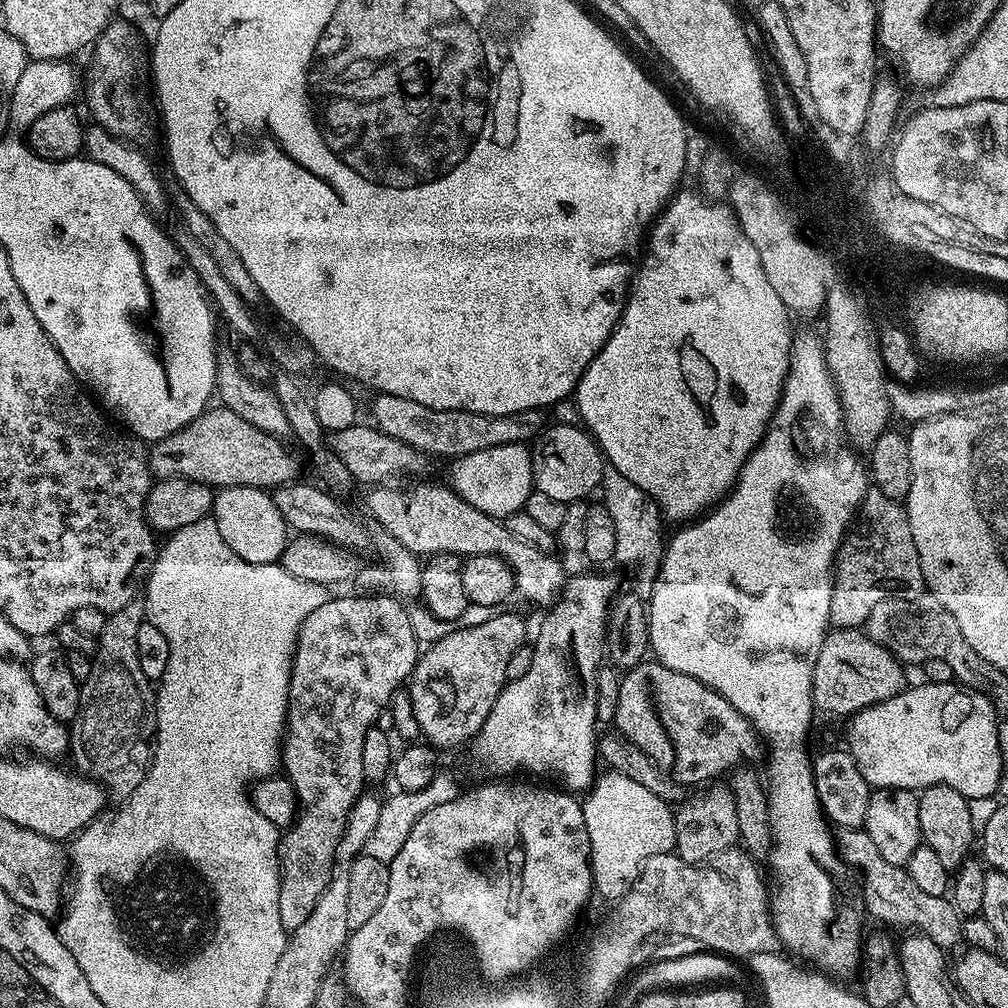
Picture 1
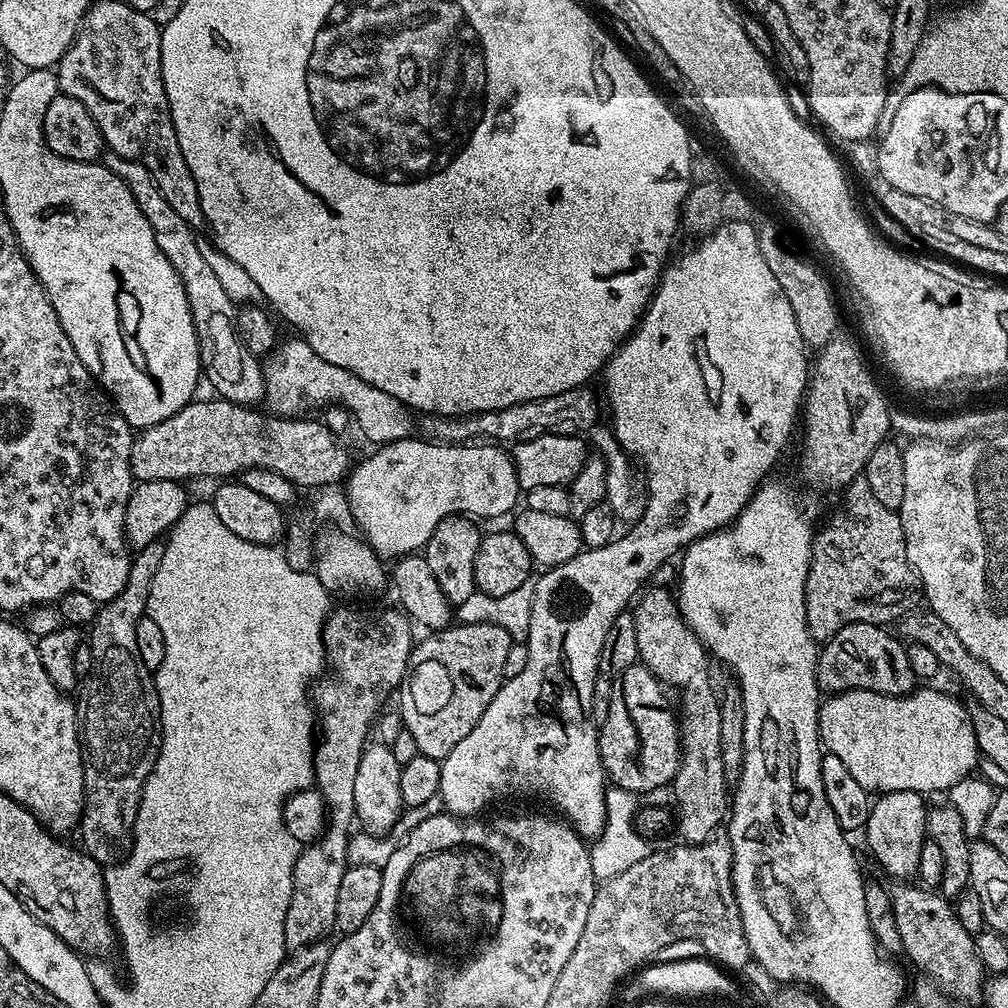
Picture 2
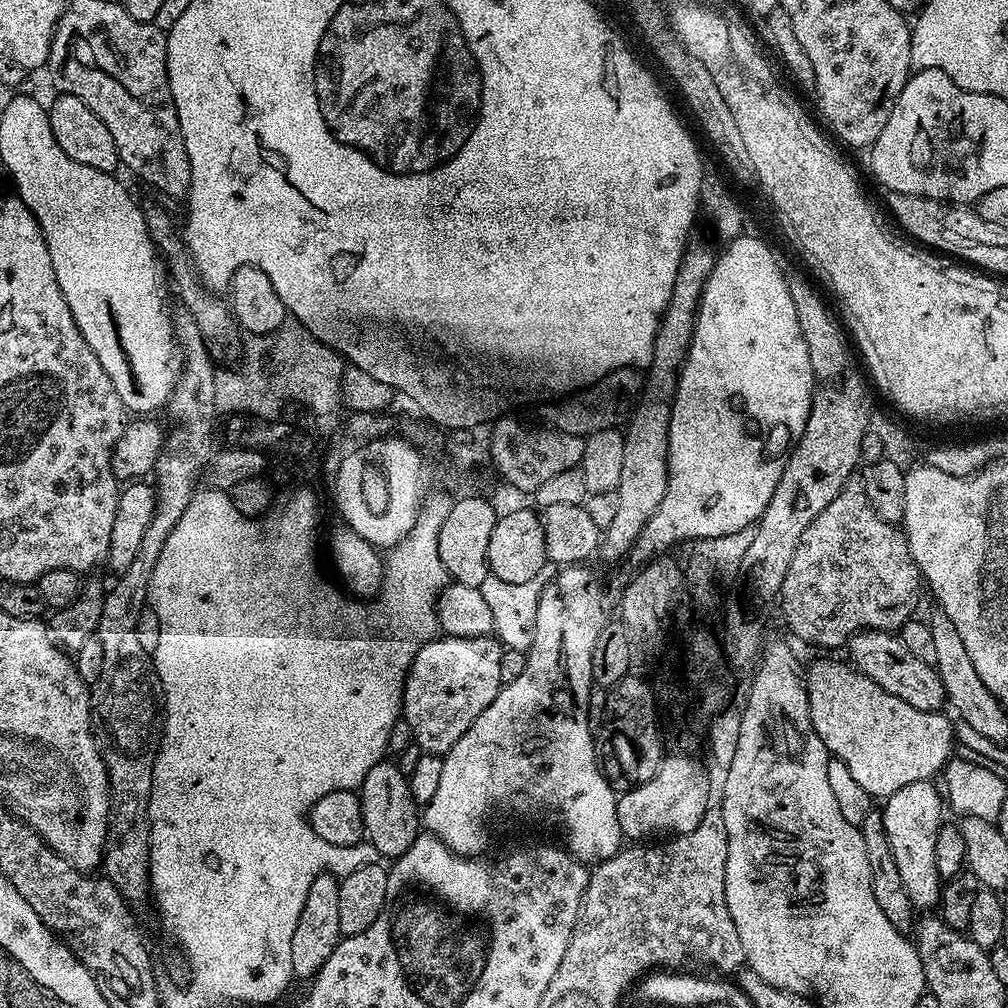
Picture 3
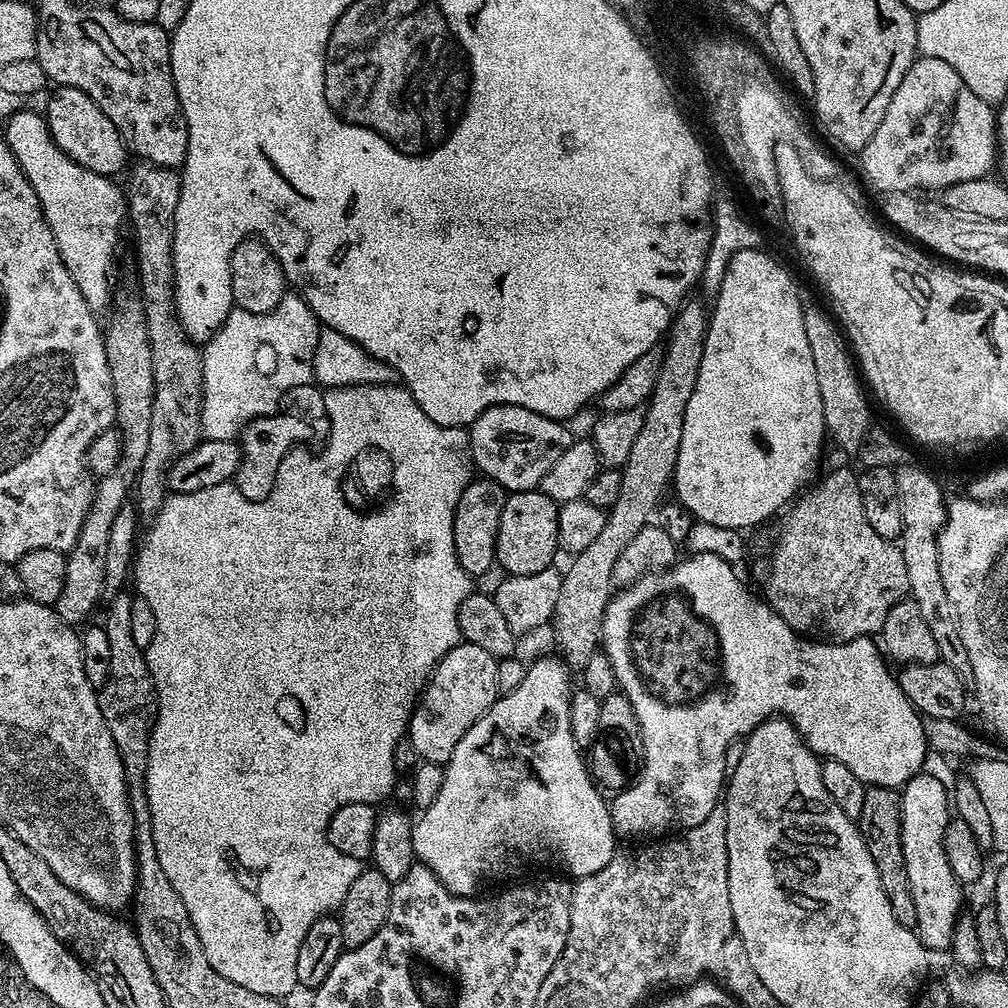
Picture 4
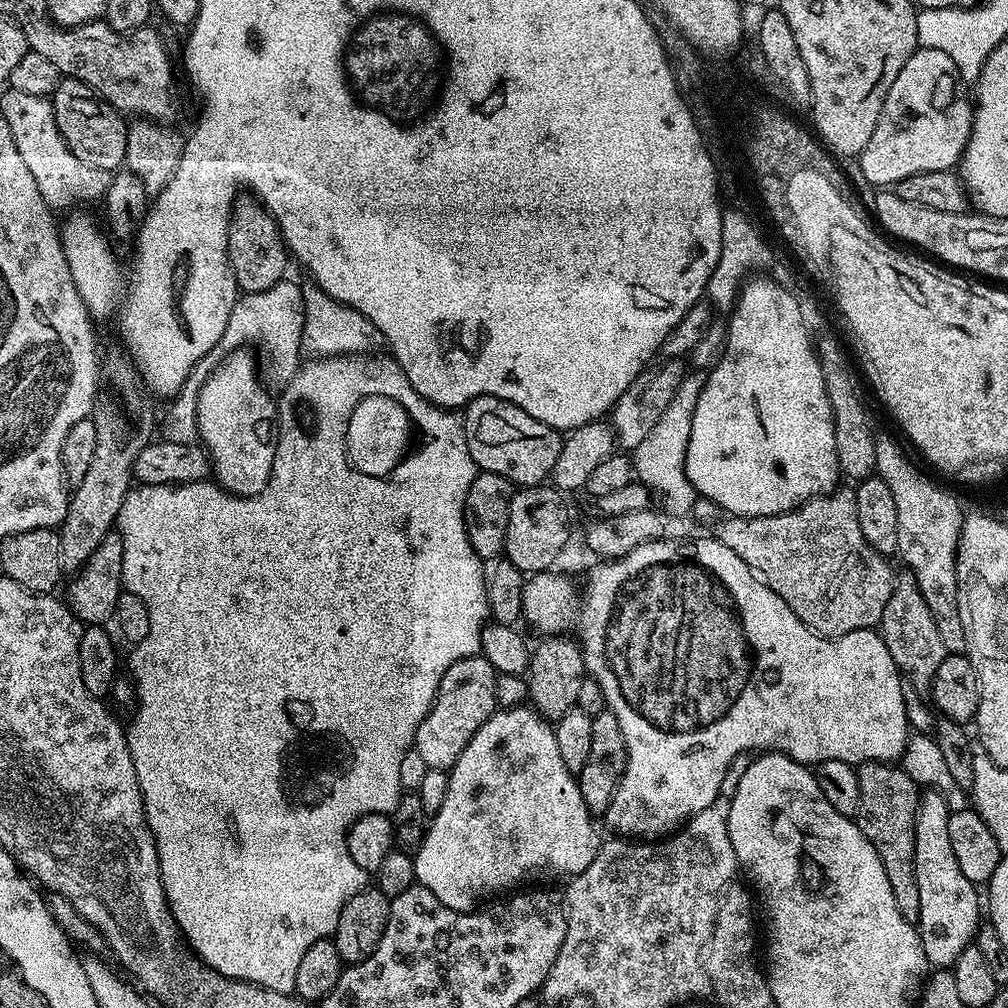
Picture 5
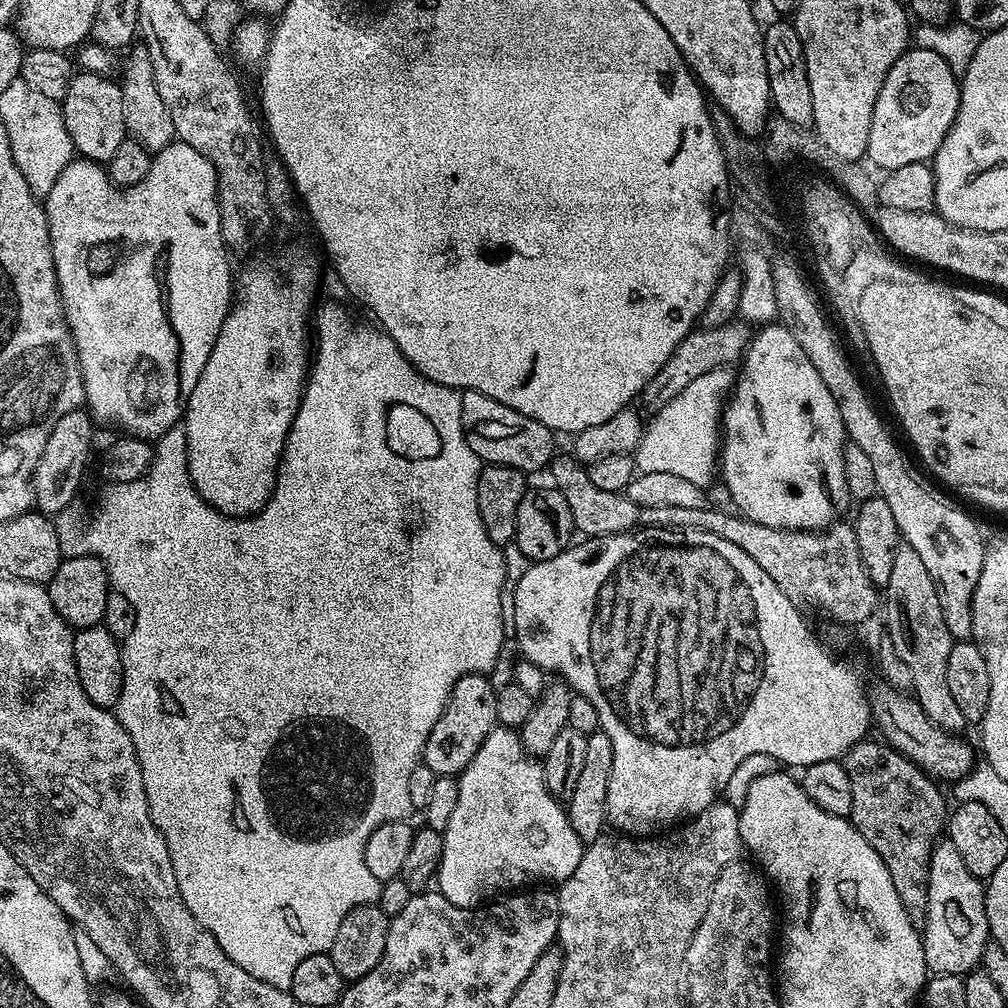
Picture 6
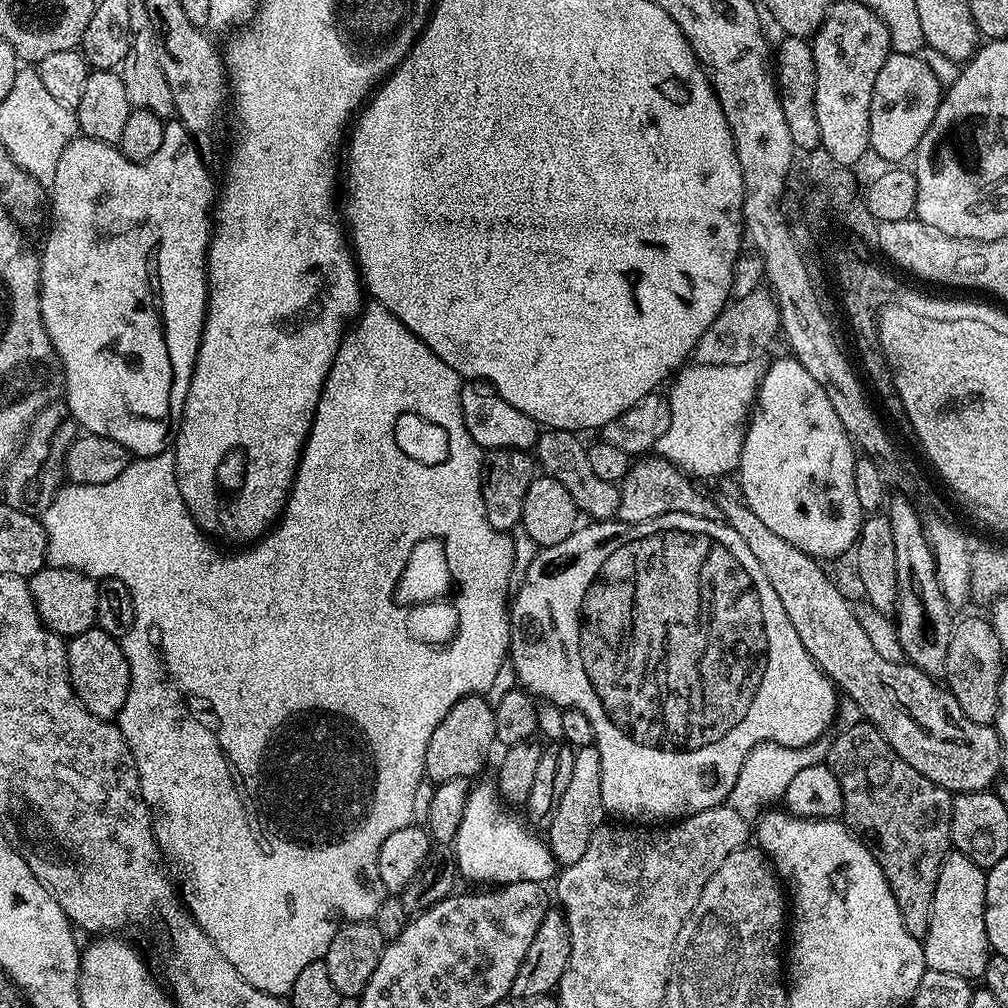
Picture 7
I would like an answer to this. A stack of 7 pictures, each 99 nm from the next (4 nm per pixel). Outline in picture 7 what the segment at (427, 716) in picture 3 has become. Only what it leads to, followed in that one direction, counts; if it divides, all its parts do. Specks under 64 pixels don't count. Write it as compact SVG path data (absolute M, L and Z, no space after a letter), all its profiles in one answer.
M467 696L458 701L438 722L438 730L430 734L430 746L426 746L426 762L424 774L427 779L441 784L454 778L468 780L476 776L484 768L488 755L492 752L492 744L497 743L496 723L494 722L495 707L487 704L484 696Z

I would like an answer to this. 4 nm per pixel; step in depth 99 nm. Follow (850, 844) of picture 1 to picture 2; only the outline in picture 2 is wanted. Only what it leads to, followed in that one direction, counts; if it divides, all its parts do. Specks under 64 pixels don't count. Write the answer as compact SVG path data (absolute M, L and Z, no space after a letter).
M900 882L895 887L891 889L892 905L894 918L898 921L898 934L902 934L903 955L909 956L924 971L921 973L934 981L947 996L964 1006L979 1005L984 995L986 973L978 958L973 933L958 922L955 907L939 891L912 882Z

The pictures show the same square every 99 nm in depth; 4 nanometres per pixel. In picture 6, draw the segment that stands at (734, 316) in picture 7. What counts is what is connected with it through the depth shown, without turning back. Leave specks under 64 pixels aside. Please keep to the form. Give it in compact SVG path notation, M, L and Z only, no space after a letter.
M733 322L716 328L693 330L678 344L665 365L658 370L658 374L644 387L640 395L641 401L644 400L650 411L657 412L666 402L670 402L671 398L677 397L699 375L706 374L709 370L731 367L732 363L733 365L739 363L751 343L752 330L749 329L751 327L747 323Z

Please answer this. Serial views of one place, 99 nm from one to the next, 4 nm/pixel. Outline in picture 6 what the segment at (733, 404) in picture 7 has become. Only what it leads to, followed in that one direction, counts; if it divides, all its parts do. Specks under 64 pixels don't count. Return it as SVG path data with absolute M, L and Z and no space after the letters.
M727 367L699 375L677 397L671 398L647 421L644 437L638 442L634 459L640 472L678 474L702 489L718 476L722 443L722 409L734 387L734 376Z

